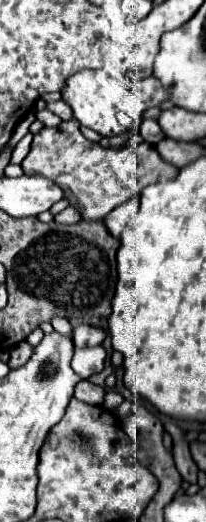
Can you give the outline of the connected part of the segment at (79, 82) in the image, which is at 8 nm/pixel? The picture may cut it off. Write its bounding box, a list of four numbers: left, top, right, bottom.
[63,69,169,137]

